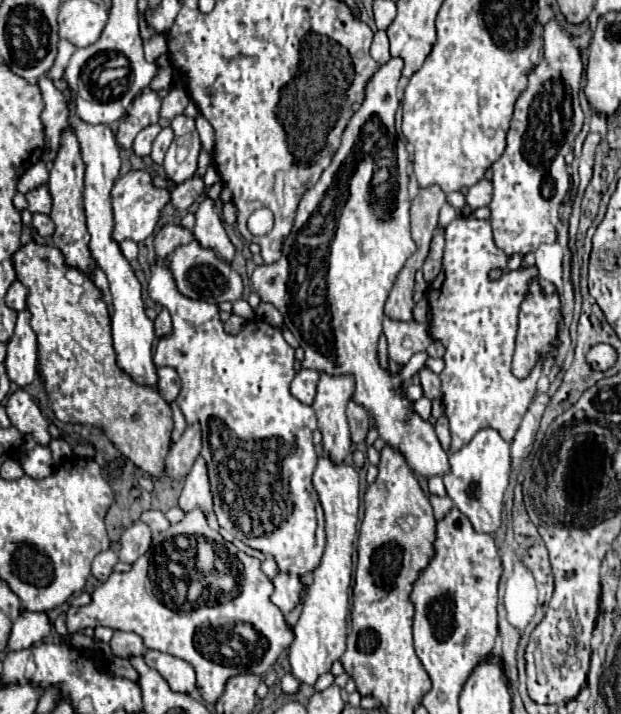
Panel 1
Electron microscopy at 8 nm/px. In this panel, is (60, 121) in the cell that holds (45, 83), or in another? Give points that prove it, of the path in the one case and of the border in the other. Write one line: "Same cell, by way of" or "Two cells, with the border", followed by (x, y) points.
Same cell, by way of (58, 122)

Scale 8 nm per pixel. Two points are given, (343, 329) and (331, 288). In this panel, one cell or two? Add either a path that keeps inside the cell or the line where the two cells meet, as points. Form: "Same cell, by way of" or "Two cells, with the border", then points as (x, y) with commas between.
Same cell, by way of (334, 310)

